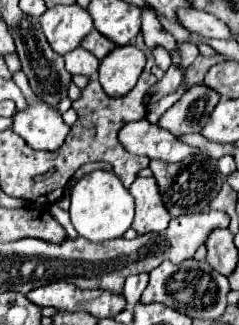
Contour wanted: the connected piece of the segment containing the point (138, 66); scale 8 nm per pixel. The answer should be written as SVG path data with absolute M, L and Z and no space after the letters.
M134 44L114 48L100 62L100 84L108 96L124 96L134 88L146 66L146 56Z

